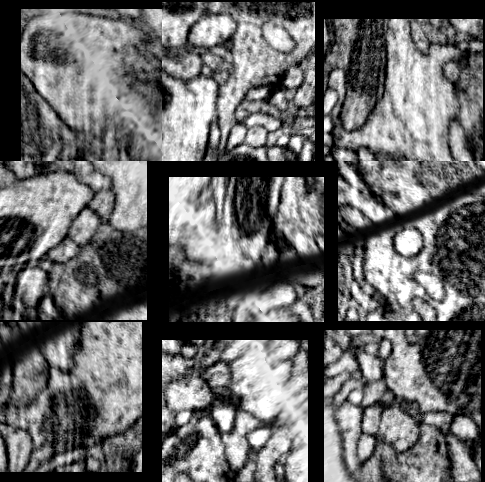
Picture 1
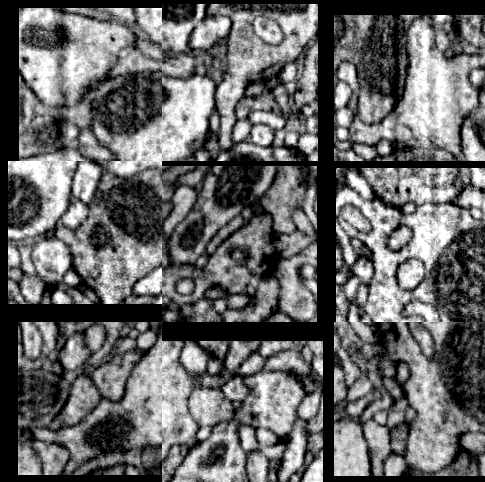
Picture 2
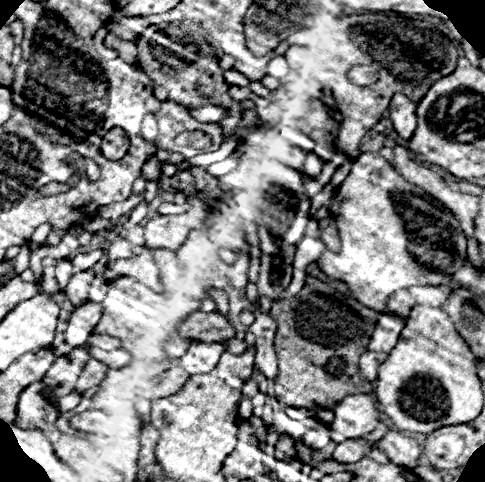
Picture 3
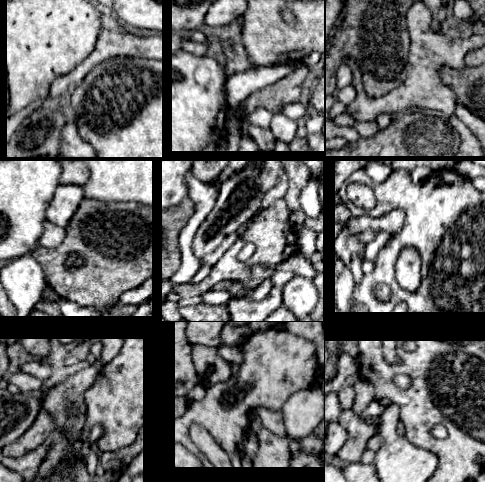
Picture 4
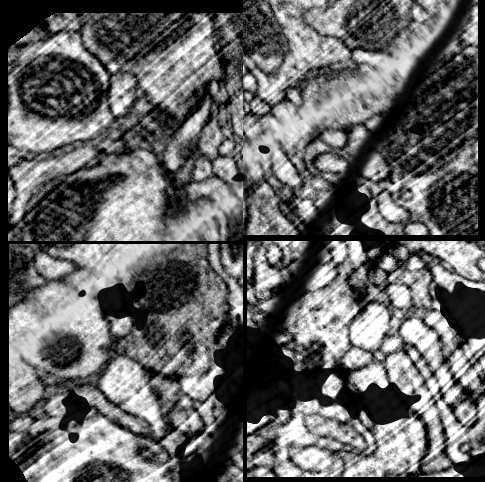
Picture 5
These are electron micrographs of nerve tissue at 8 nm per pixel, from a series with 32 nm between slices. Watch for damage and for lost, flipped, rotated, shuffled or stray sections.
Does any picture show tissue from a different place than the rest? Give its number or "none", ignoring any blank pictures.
none

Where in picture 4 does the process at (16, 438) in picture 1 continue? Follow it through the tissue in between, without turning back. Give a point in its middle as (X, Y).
(5, 481)

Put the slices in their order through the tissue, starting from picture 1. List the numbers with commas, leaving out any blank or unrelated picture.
1, 2, 3, 4, 5

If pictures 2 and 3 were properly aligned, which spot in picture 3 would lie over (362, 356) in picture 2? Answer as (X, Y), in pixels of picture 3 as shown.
(83, 242)

